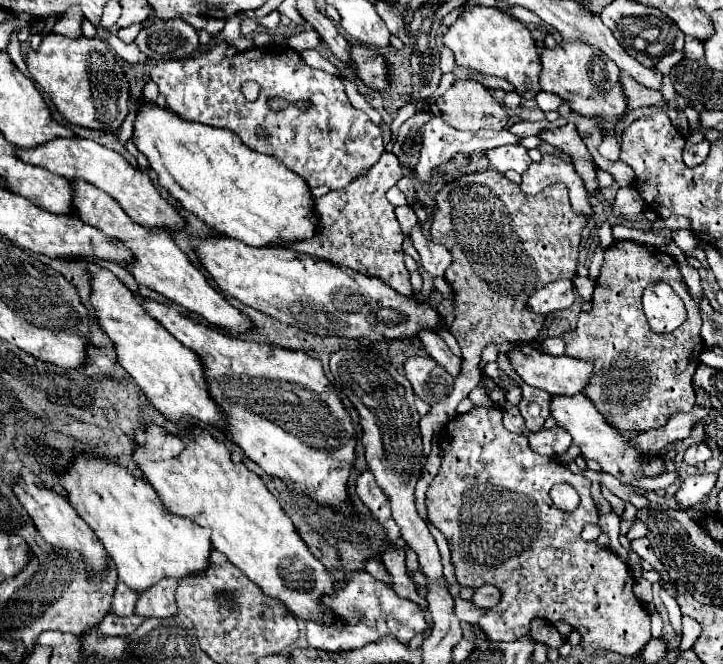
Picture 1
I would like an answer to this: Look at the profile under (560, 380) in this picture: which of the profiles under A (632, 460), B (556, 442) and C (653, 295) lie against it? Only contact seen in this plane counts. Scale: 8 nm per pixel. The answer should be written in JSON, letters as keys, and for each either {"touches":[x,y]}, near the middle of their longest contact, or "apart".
{"A":{"touches":[567,394]},"B":"apart","C":"apart"}

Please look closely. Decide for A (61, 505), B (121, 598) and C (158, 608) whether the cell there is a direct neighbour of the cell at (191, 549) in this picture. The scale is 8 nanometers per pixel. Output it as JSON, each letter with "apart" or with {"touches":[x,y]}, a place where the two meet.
{"A":{"touches":[90,528]},"B":{"touches":[128,587]},"C":{"touches":[158,581]}}

